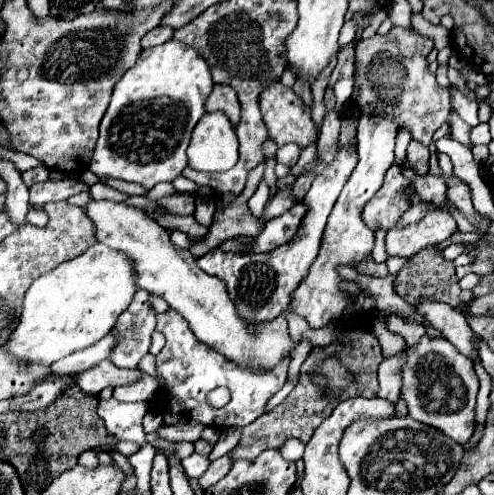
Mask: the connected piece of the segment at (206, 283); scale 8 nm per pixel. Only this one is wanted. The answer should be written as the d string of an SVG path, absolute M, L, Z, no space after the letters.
M94 199L86 203L84 211L94 223L96 239L116 251L126 253L132 259L138 289L162 297L188 321L190 329L202 343L252 369L272 369L284 355L290 355L296 343L288 335L286 315L280 315L278 319L260 325L258 329L248 327L246 321L238 317L234 303L228 299L224 281L198 269L190 251L172 245L168 237L170 233L150 217L144 217L144 211L126 203Z

